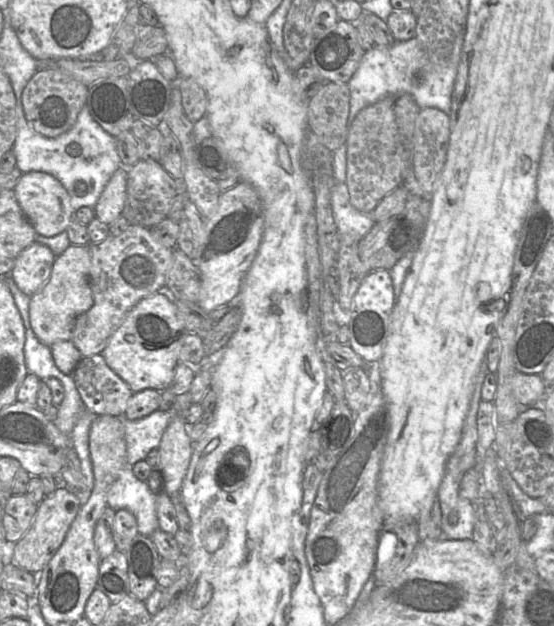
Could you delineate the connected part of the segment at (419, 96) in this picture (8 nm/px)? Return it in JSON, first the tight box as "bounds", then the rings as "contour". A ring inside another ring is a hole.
{"bounds":[347,35,462,127],"contour":[[[456,35],[453,49],[445,59],[429,55],[416,37],[407,41],[395,41],[390,46],[375,46],[366,51],[357,70],[347,83],[350,91],[349,127],[365,107],[385,96],[402,93],[410,94],[421,109],[433,107],[450,116],[462,47],[461,37]]]}

